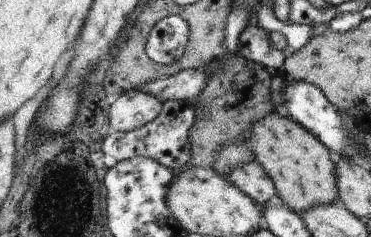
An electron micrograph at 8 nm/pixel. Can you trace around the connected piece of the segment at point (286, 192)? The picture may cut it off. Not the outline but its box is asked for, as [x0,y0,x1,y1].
[247,112,339,212]

